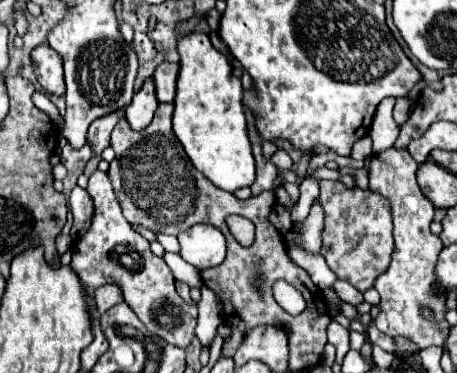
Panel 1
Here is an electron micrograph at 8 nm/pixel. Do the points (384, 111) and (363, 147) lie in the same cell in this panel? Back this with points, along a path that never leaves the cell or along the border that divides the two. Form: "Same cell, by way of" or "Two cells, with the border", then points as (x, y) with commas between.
Two cells, with the border (369, 134), (373, 141), (373, 154)

